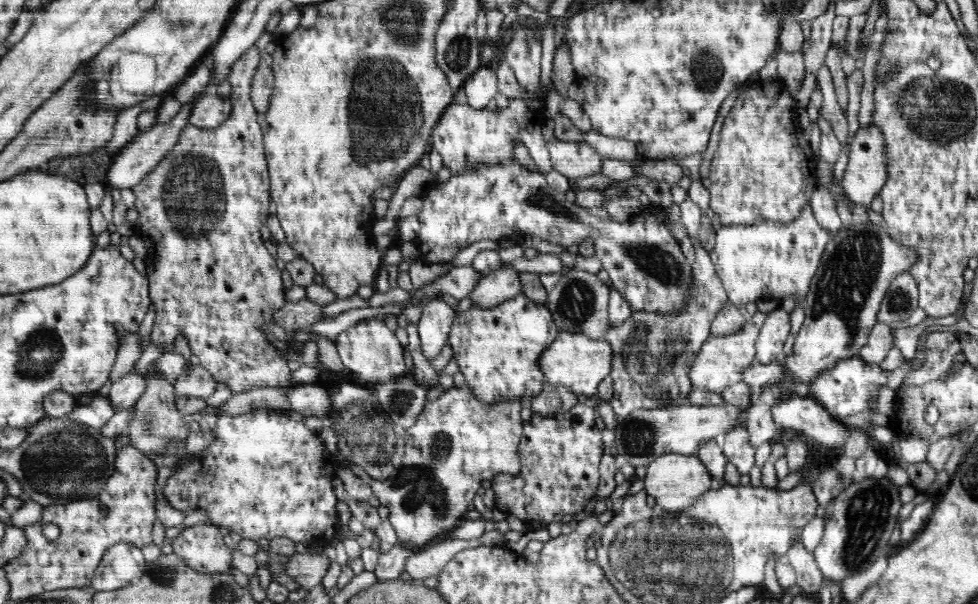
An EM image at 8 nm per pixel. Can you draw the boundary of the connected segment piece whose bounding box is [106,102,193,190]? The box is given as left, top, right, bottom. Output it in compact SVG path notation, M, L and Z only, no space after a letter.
M186 103L182 105L180 112L166 124L157 123L146 131L141 131L136 135L132 141L126 144L124 151L116 155L112 166L108 170L108 178L106 187L111 188L132 189L146 179L146 176L154 170L154 167L158 162L162 161L167 154L170 154L171 149L174 148L176 142L182 135L183 129L190 124L189 119L192 111L192 103Z

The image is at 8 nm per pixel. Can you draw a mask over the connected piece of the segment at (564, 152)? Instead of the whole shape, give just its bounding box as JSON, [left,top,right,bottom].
[542,120,604,181]

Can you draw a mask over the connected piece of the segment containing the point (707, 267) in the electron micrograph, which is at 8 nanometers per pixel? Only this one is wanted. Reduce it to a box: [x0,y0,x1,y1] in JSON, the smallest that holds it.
[604,243,729,418]

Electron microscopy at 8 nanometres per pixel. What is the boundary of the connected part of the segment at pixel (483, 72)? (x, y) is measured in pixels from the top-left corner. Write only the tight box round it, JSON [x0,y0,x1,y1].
[462,65,498,110]

